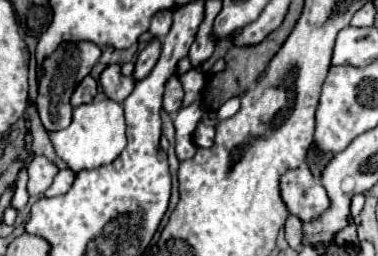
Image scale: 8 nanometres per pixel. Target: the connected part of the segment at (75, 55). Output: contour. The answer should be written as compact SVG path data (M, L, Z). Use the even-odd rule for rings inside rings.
M77 41L77 43L61 43L51 55L47 55L41 63L43 75L39 79L39 95L37 95L37 111L47 131L65 129L71 123L71 93L77 89L77 83L81 83L101 57L101 49L91 41Z

